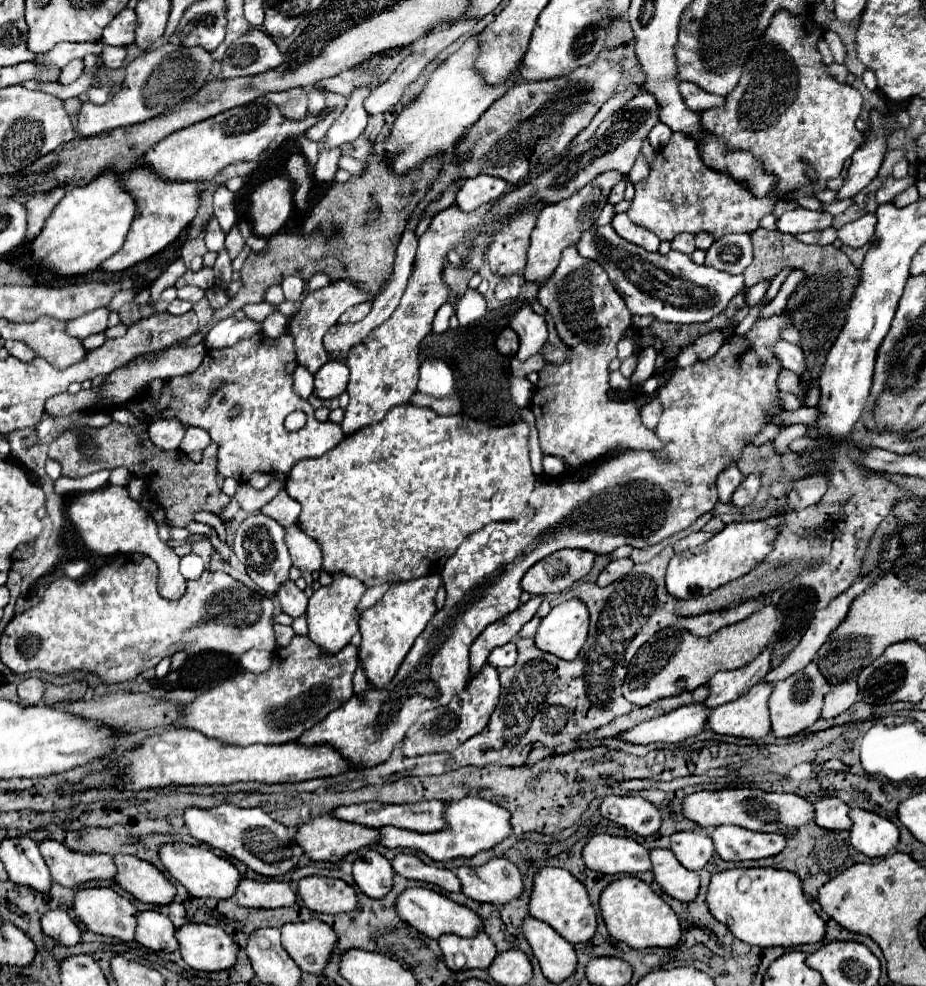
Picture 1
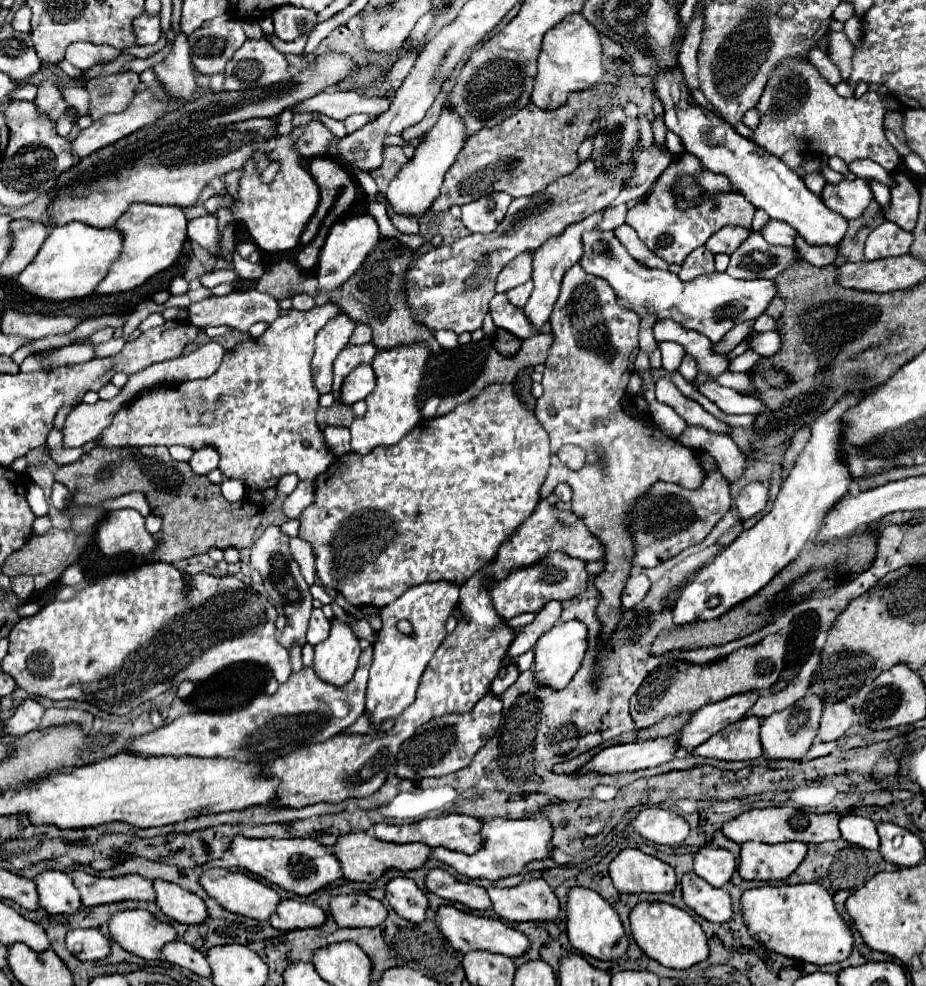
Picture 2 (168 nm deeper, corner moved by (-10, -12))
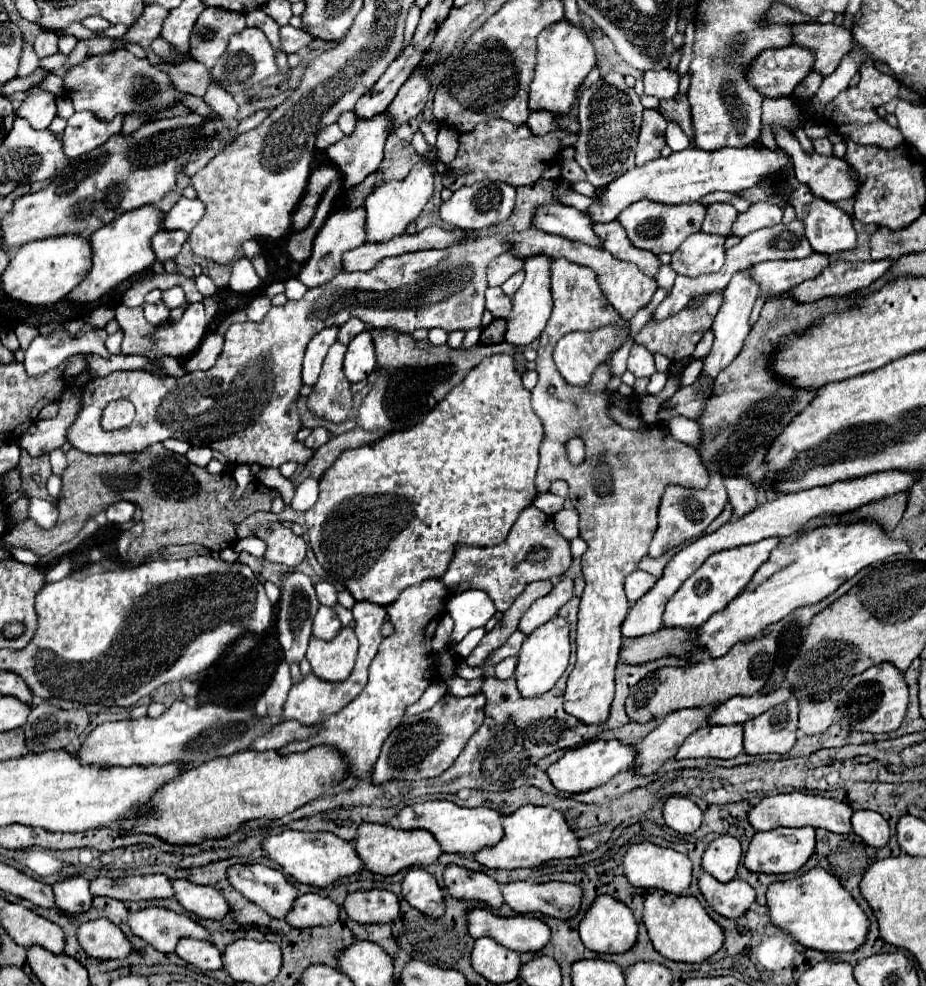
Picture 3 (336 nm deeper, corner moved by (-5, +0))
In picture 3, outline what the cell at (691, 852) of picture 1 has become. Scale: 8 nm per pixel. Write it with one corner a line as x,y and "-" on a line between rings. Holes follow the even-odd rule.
719,836
703,852
701,866
705,872
719,878
721,882
729,882
735,878
739,860
741,860
739,840
733,836

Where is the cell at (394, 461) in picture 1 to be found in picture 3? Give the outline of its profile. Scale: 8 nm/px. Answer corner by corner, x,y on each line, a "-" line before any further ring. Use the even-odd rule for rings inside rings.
499,354
499,356
489,356
487,360
481,360
481,364
477,364
467,374
467,378
459,386
455,386
447,394
447,398
441,400
431,412
427,412
427,416
421,422
417,422
413,428
391,432
383,436
381,440
377,440
375,444
365,444
359,448
343,450
339,458
331,464
331,468
327,468
327,472
319,480
319,500
315,502
313,508
305,512
305,528
307,528
309,544
317,556
317,562
323,566
327,576
339,586
347,588
355,596
355,600
369,600
373,604
383,604
383,606
391,604
399,596
399,592
403,592
405,588
421,580
441,578
447,572
457,546
497,546
499,542
507,538
519,512
531,506
533,498
537,496
533,480
535,480
535,472
539,464
539,444
543,442
543,434
545,432
543,432
541,420
531,408
531,392
523,388
521,376
517,374
513,366
513,356

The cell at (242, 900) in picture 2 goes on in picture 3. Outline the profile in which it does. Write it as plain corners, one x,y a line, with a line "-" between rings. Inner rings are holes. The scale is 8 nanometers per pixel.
235,864
227,868
227,880
241,896
273,918
283,918
297,898
297,890
285,876
263,864

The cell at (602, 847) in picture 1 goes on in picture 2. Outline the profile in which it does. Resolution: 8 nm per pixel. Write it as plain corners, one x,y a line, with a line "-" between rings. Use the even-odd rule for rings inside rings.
622,850
610,864
610,878
626,894
666,894
678,884
670,864
642,850

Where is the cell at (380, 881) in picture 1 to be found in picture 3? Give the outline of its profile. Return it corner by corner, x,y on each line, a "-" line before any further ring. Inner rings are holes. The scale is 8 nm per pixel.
423,868
407,870
401,882
401,892
403,892
403,898
409,902
409,906
417,908
427,916
439,918
445,912
443,890
439,888
437,880

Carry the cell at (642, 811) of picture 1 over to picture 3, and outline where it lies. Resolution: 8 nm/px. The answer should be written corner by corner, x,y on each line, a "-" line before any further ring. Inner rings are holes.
669,796
661,812
663,812
665,824
681,834
695,832
703,820
703,814
697,808
697,804
685,796

